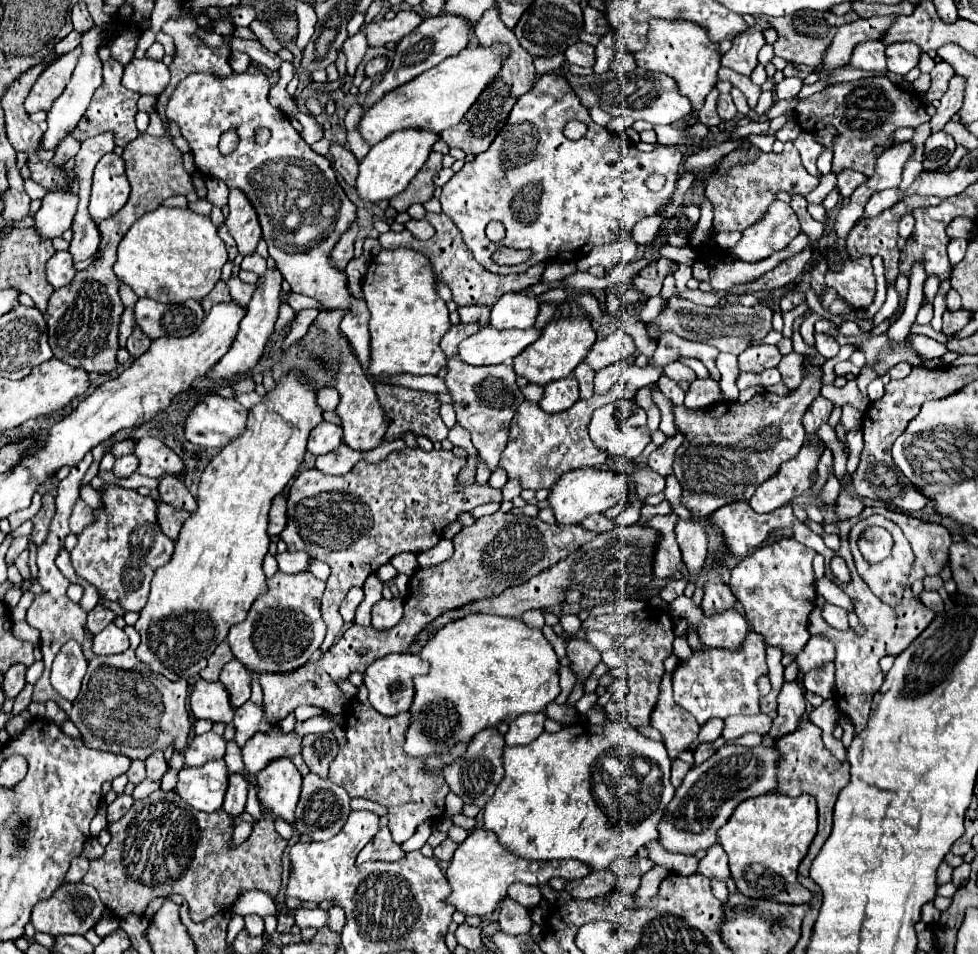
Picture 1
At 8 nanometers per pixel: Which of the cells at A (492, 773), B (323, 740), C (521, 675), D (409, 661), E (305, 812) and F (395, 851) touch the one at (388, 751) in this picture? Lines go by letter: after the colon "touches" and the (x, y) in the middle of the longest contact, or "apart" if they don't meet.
A: touches (447, 765)
B: touches (331, 761)
C: touches (423, 756)
D: touches (376, 709)
E: touches (340, 786)
F: touches (392, 836)

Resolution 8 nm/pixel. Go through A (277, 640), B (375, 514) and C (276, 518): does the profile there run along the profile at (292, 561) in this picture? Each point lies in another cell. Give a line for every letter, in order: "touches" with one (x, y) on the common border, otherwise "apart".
A: touches (293, 573)
B: touches (301, 550)
C: apart

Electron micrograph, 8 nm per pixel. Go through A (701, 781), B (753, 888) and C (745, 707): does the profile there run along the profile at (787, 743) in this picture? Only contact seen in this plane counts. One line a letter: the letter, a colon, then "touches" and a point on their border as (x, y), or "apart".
A: touches (776, 767)
B: touches (817, 820)
C: apart

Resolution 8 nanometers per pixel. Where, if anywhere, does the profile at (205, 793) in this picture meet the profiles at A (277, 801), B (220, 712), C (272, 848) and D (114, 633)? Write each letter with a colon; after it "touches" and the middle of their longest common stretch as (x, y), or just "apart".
A: apart
B: apart
C: touches (192, 806)
D: apart

